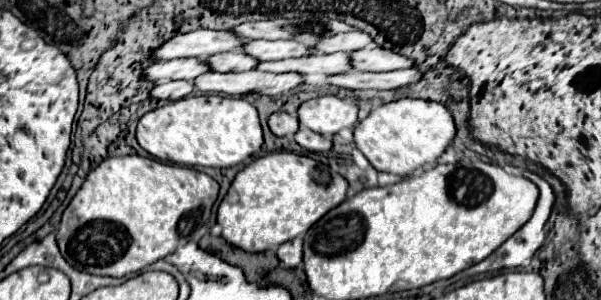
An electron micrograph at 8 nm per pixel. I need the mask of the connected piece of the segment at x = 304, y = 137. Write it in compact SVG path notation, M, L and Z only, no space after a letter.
M299 128L293 138L301 148L305 148L309 152L327 152L327 150L331 150L331 138L323 138L321 134L317 134L309 128Z

